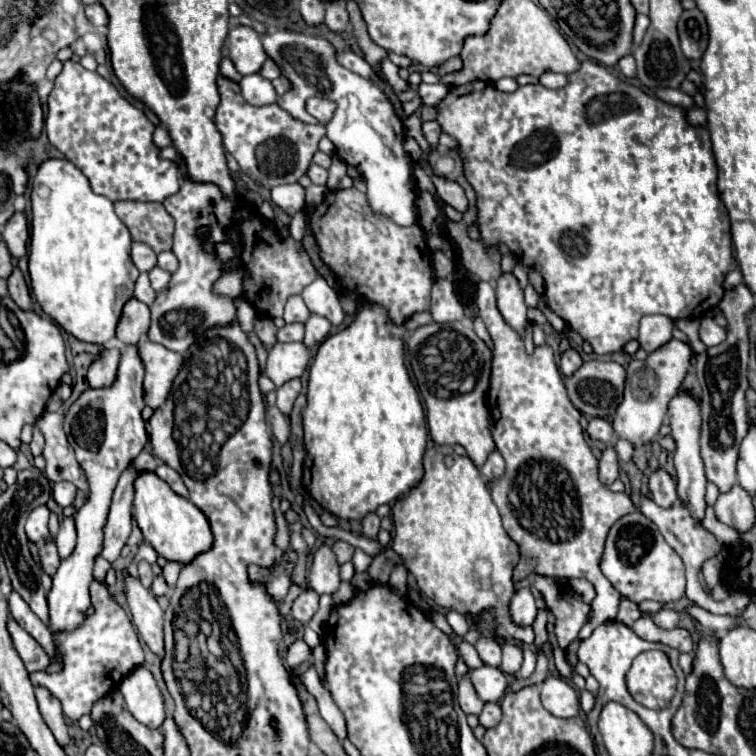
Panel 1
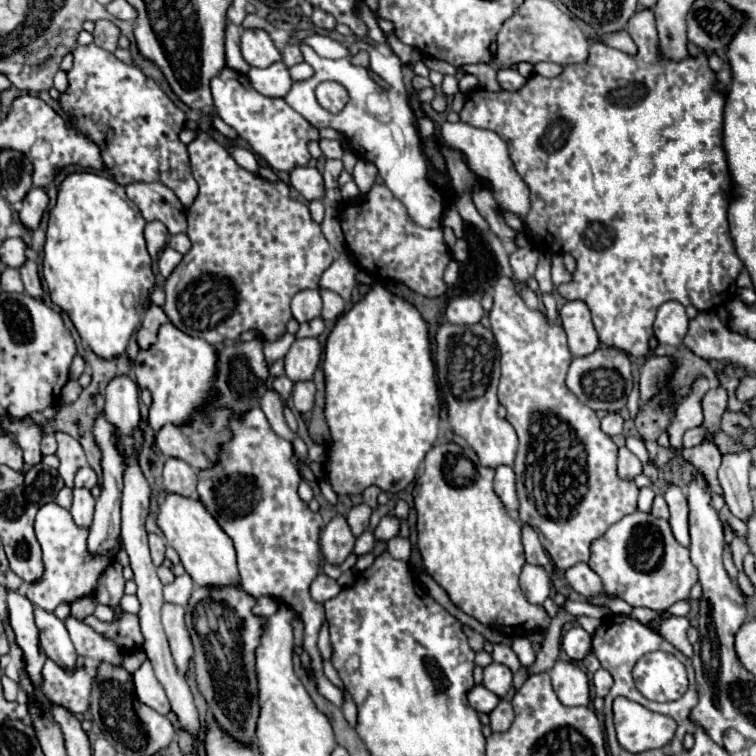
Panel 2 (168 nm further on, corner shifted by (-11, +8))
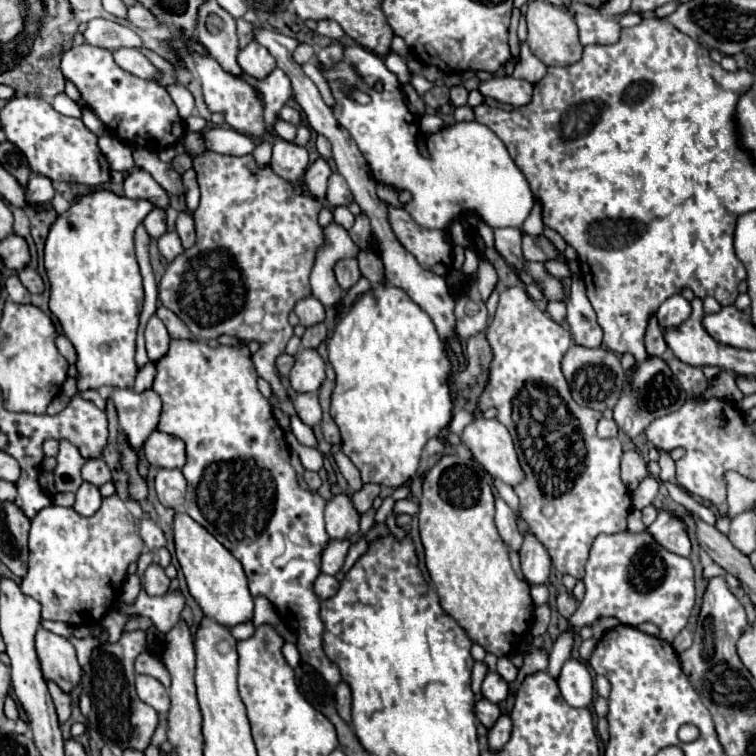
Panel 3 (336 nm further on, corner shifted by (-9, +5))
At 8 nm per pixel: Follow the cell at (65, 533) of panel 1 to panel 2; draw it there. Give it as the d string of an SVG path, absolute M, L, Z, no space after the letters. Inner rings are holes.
M74 488L74 504L70 508L74 522L78 526L90 526L92 524L92 516L94 516L94 496L88 488Z

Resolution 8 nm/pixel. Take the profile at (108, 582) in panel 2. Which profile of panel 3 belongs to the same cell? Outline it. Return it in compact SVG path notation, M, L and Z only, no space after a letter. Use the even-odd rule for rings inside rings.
M122 631L120 641L104 643L92 651L90 659L90 725L102 735L106 743L118 745L122 751L136 749L146 751L150 739L158 727L158 713L138 699L134 689L134 659L146 649L144 631Z

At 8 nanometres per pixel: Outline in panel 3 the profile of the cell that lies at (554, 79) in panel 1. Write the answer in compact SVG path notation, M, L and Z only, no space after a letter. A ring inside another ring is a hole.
M520 43L520 61L512 73L512 77L516 79L524 79L524 81L530 81L530 83L538 83L544 75L546 75L548 67L530 53L528 45L526 43Z

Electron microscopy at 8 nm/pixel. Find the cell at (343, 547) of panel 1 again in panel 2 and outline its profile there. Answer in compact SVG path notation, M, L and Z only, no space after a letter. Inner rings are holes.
M368 504L352 506L352 510L350 510L350 514L348 514L348 524L350 524L354 536L360 536L360 534L364 532L364 528L366 528L368 522L370 522L370 514L372 514L372 508L370 508Z

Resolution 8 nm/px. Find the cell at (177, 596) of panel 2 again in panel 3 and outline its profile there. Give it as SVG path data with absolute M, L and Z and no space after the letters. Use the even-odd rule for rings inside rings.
M142 589L134 605L120 603L122 613L136 613L152 619L152 623L160 633L168 633L178 623L184 607L186 607L186 599L180 589L166 591L164 595L158 595L158 597L146 595L146 591Z

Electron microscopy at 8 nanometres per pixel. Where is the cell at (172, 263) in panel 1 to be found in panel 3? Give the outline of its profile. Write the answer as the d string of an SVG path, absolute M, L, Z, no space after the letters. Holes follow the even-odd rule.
M180 211L178 213L176 231L178 231L178 237L182 241L182 247L190 249L194 245L194 221L192 221L192 213L188 213L188 211Z

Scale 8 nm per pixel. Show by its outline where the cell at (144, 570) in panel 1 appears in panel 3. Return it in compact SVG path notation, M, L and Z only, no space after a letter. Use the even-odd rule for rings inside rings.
M142 515L142 519L140 519L140 537L146 543L148 551L152 551L152 553L156 553L158 549L162 549L166 545L166 537L164 537L162 529L148 515Z

